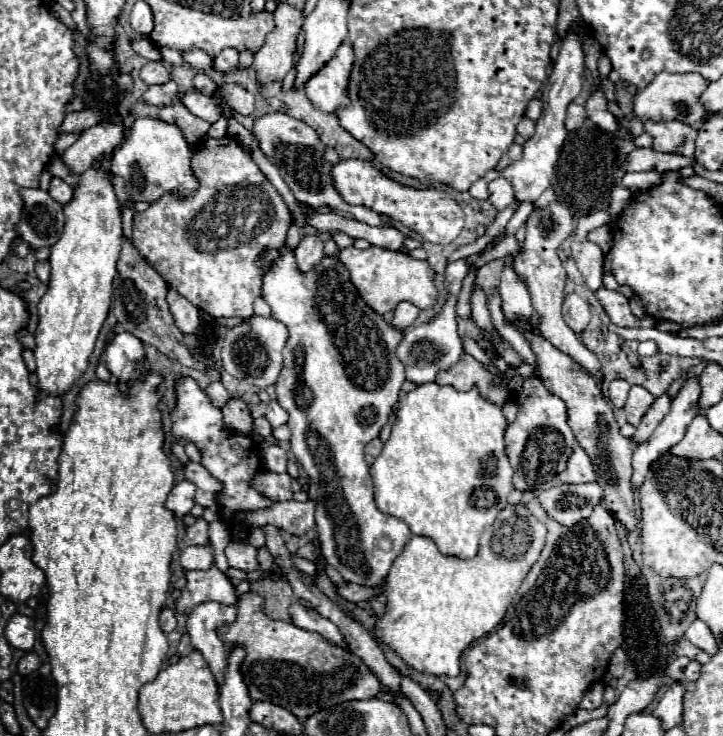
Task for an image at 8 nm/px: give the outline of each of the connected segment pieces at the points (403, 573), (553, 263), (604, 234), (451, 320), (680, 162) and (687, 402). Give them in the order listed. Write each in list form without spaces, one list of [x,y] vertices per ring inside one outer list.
[[[507,505],[497,515],[495,523],[487,527],[481,535],[479,553],[473,559],[459,559],[453,555],[443,555],[433,539],[423,535],[413,535],[405,545],[401,555],[393,561],[393,567],[387,577],[387,613],[377,619],[377,637],[385,641],[407,665],[417,671],[431,675],[459,675],[459,657],[461,653],[479,637],[495,629],[505,617],[507,607],[513,601],[513,595],[521,587],[525,575],[539,559],[539,553],[545,545],[547,527],[535,519],[525,505]]]
[[[555,201],[547,209],[535,209],[525,223],[525,231],[527,231],[527,235],[523,241],[523,251],[521,251],[521,255],[517,255],[513,259],[513,267],[531,293],[533,307],[539,315],[539,331],[549,343],[553,343],[561,353],[569,355],[577,365],[581,365],[601,385],[601,381],[603,381],[601,361],[597,359],[597,355],[593,355],[593,351],[589,351],[579,341],[579,337],[569,329],[569,325],[565,323],[563,313],[561,313],[561,305],[563,305],[563,297],[565,297],[563,287],[565,287],[567,273],[561,265],[561,259],[557,257],[557,247],[573,233],[571,213],[565,205]]]
[[[603,225],[603,227],[595,229],[595,231],[591,231],[587,235],[587,239],[597,243],[603,249],[603,253],[607,253],[611,249],[611,229],[609,229],[609,225]]]
[[[459,259],[455,263],[451,263],[447,267],[447,273],[445,273],[445,289],[447,289],[447,301],[443,303],[441,311],[429,319],[427,323],[421,323],[413,329],[407,329],[401,343],[397,345],[397,357],[399,361],[403,363],[405,367],[405,375],[409,381],[413,381],[415,385],[423,385],[423,383],[429,383],[429,381],[435,381],[439,371],[449,371],[457,361],[459,357],[463,355],[463,339],[457,331],[457,315],[455,315],[455,305],[457,305],[457,297],[461,293],[461,283],[467,275],[467,267],[465,267],[465,259]]]
[[[635,149],[629,157],[627,171],[679,171],[691,167],[693,159],[675,153],[657,153],[653,149]]]
[[[689,377],[689,379],[683,383],[683,387],[679,389],[677,397],[673,399],[671,411],[667,413],[667,417],[659,423],[659,427],[653,431],[653,435],[651,435],[645,443],[637,445],[637,449],[635,449],[635,453],[633,453],[633,477],[631,477],[631,483],[633,483],[635,489],[643,483],[643,479],[645,479],[645,475],[647,475],[647,471],[649,471],[649,465],[651,465],[661,453],[669,451],[675,443],[679,443],[679,441],[683,439],[689,423],[691,423],[693,417],[699,415],[699,411],[701,411],[701,409],[699,409],[699,397],[701,397],[699,379],[697,379],[697,377]]]

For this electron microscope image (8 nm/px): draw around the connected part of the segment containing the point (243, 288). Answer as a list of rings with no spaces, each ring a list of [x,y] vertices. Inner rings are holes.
[[[209,137],[205,143],[199,143],[193,151],[193,171],[197,171],[197,177],[201,179],[197,195],[191,195],[189,199],[173,199],[173,195],[165,195],[143,213],[135,215],[135,245],[139,253],[159,271],[159,275],[195,307],[213,317],[249,319],[253,315],[253,301],[261,297],[263,277],[279,259],[287,231],[293,225],[291,211],[253,161],[251,149],[243,147],[233,137]]]

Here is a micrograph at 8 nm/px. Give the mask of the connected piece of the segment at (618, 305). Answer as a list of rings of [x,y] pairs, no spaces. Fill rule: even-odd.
[[[601,287],[595,295],[601,301],[601,305],[603,305],[605,313],[609,315],[611,323],[615,323],[619,327],[639,327],[641,325],[641,321],[631,313],[627,297],[623,297],[621,293]]]

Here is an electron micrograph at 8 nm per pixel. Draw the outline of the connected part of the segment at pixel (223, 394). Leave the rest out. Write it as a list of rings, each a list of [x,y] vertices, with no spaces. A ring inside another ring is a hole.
[[[213,383],[213,385],[209,385],[205,391],[207,391],[209,401],[211,401],[213,407],[217,407],[217,409],[223,409],[223,405],[231,399],[231,395],[225,391],[225,387],[223,387],[221,383]]]

